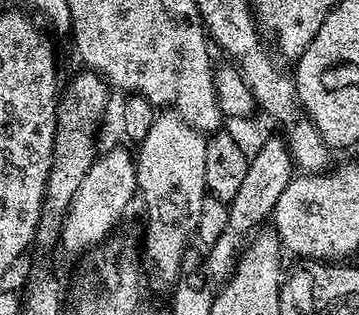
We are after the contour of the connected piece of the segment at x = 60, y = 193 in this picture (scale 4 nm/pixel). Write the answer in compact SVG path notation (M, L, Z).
M91 70L81 71L71 78L70 85L67 88L65 85L64 95L58 101L58 129L54 139L54 157L52 158L52 166L50 167L48 182L46 183L46 193L42 203L40 222L36 226L36 234L34 235L32 245L33 251L38 251L42 256L48 255L53 248L57 249L59 247L62 239L62 227L70 210L70 203L73 202L76 190L80 190L80 182L84 182L84 174L88 174L88 170L95 162L94 135L98 132L98 123L101 122L102 115L106 112L106 103L109 102L110 95L112 95L106 81L98 73Z

